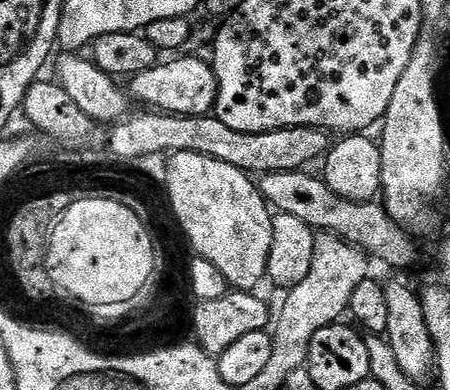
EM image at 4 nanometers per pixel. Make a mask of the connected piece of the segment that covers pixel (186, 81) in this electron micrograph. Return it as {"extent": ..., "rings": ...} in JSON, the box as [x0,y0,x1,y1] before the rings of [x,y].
{"extent":[127,55,217,117],"rings":[[[177,55],[172,59],[162,60],[160,63],[151,66],[147,71],[136,73],[127,85],[130,94],[136,100],[138,97],[139,100],[146,101],[149,104],[146,106],[162,113],[177,113],[180,117],[203,117],[212,114],[217,103],[217,72],[206,58],[205,61],[201,58],[201,55],[181,56],[185,55]]]}

